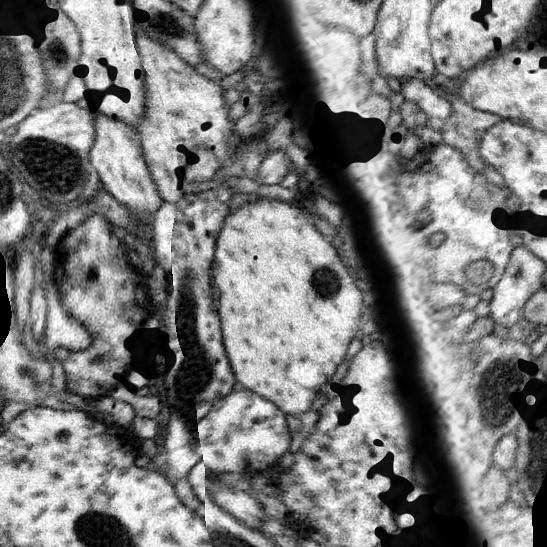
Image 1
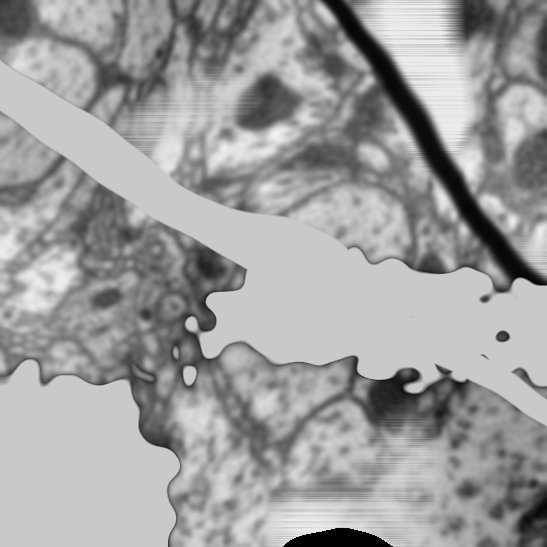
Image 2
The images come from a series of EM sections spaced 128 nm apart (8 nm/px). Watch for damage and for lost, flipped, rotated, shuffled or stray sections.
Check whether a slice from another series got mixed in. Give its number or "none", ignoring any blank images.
none

